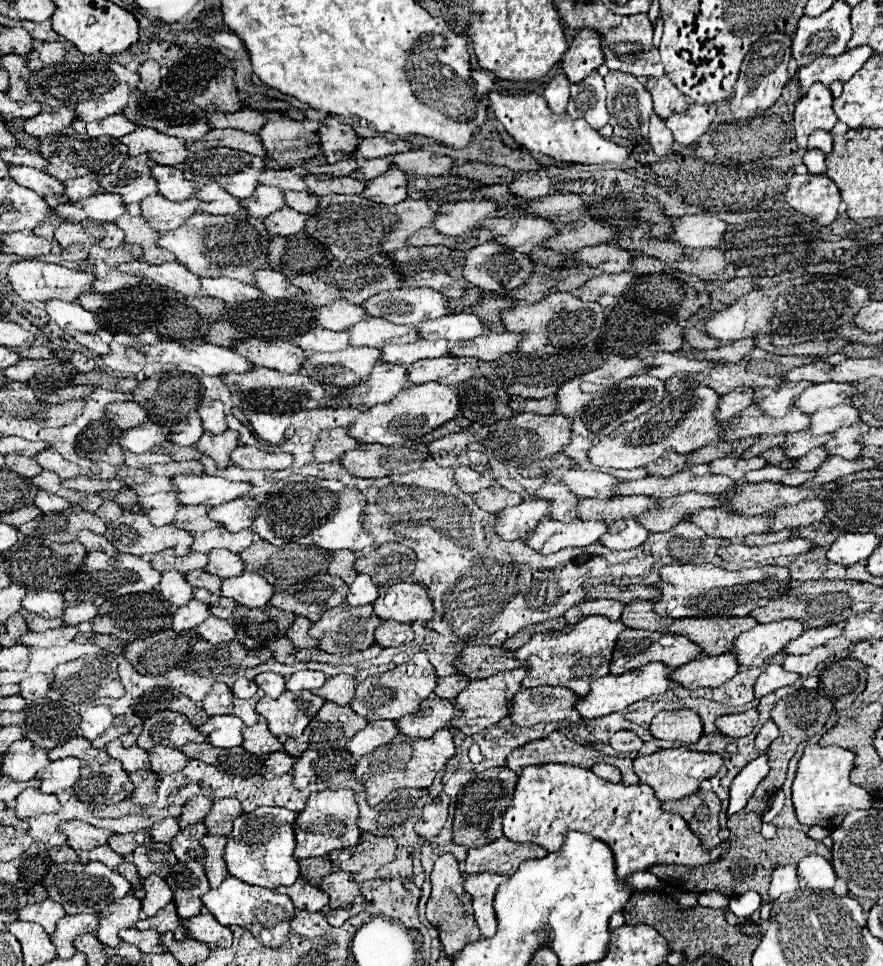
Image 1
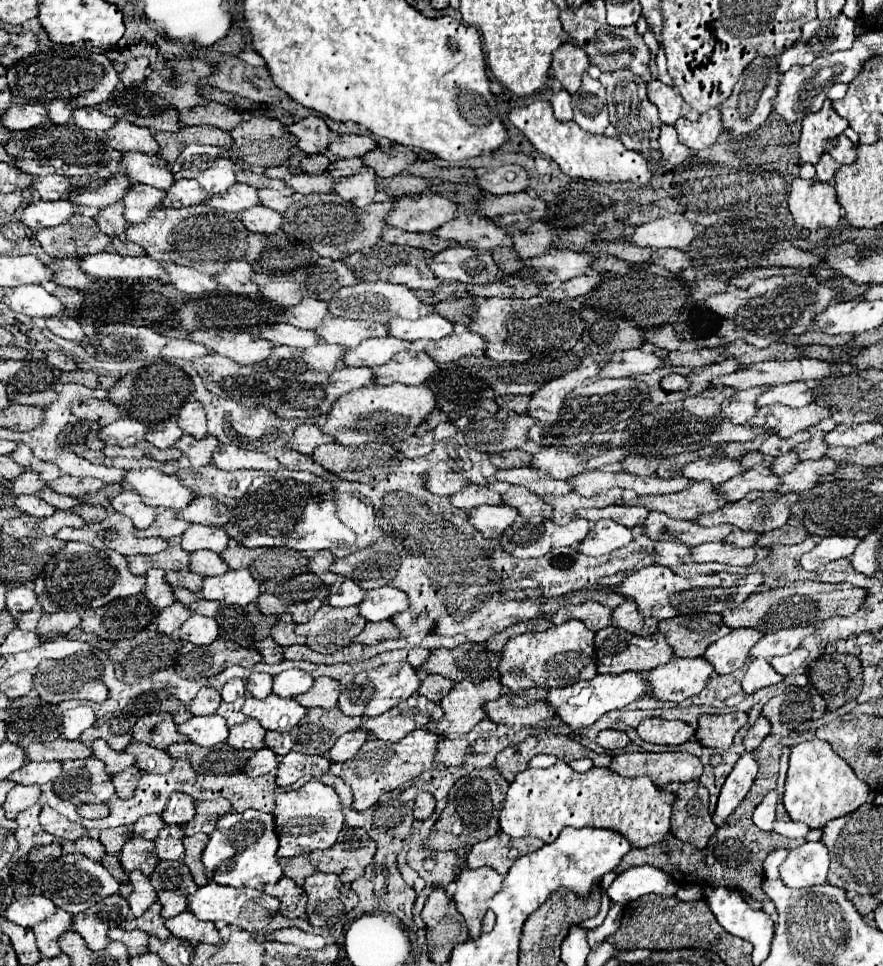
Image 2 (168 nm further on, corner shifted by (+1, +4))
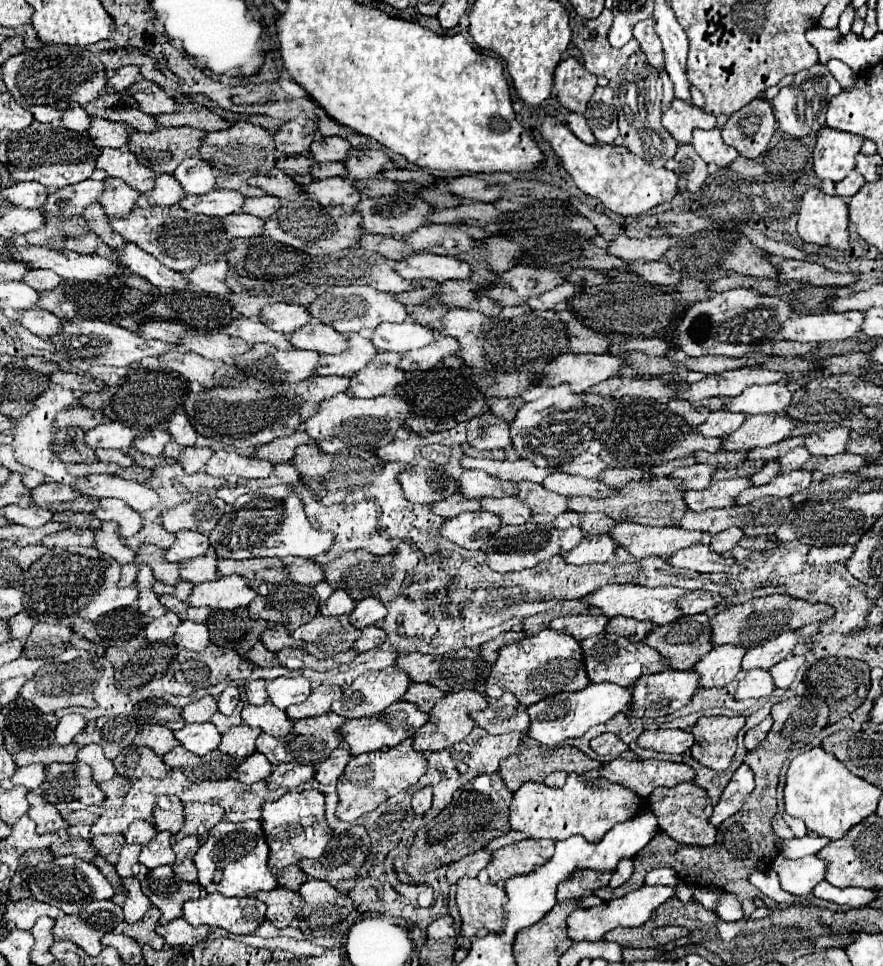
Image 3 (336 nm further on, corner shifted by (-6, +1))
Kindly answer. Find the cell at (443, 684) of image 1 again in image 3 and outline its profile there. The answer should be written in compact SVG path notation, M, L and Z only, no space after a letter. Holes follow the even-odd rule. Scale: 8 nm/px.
M413 683L413 687L409 687L409 691L403 695L403 701L409 701L417 705L423 713L429 713L437 699L441 699L443 695L445 693L441 689L431 687L429 683Z

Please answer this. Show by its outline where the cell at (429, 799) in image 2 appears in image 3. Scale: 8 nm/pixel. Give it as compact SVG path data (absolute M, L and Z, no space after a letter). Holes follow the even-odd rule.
M423 787L423 789L413 793L411 805L413 805L413 811L417 815L423 815L423 813L427 813L431 809L431 791L433 791L431 787Z

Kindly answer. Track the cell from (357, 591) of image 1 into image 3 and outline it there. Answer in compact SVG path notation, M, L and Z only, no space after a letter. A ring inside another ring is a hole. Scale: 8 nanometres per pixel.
M335 589L335 591L331 593L331 597L329 597L325 603L321 603L319 613L321 613L323 617L335 617L335 615L351 613L353 607L355 607L353 599L351 599L343 589Z

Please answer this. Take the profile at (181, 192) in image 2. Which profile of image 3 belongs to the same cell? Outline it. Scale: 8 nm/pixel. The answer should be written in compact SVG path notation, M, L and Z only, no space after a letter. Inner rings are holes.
M157 175L155 177L155 187L145 193L147 201L151 205L177 205L183 199L183 191L171 175Z

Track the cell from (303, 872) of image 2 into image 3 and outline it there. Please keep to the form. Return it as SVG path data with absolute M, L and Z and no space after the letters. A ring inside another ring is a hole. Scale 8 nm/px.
M291 865L291 867L285 867L277 873L277 883L281 887L287 887L289 891L299 891L301 883L305 881L305 875L303 871L297 867L297 865Z

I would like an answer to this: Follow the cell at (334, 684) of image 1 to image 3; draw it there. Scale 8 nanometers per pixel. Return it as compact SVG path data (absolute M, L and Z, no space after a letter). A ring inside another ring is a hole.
M319 685L311 691L311 695L303 701L303 703L297 703L297 705L291 705L285 709L287 717L297 721L297 719L303 719L303 717L317 717L317 715L323 715L323 713L329 713L331 711L331 703L335 699L341 699L341 689L337 685Z

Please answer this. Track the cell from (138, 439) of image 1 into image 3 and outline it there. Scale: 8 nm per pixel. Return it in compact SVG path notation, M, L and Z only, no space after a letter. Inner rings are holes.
M101 423L85 431L85 443L93 449L127 449L133 443L135 433L123 423Z

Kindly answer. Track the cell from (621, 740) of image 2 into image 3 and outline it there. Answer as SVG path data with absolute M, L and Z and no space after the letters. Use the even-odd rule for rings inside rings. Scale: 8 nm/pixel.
M603 733L595 739L591 739L591 749L601 757L617 757L619 753L627 751L629 747L613 733Z

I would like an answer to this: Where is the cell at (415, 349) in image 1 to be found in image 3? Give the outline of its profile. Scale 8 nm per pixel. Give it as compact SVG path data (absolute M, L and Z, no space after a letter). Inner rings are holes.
M359 333L349 335L347 341L349 341L349 347L343 353L321 355L319 367L315 367L315 375L351 377L377 355L373 343L369 339L363 339Z

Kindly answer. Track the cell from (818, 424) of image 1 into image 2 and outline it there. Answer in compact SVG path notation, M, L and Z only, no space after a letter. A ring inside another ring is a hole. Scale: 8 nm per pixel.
M774 404L774 406L762 406L758 414L748 422L752 426L766 426L774 424L774 432L780 438L788 438L800 430L808 430L816 426L820 420L830 418L830 410L818 404L808 404L802 408L788 408L784 404Z

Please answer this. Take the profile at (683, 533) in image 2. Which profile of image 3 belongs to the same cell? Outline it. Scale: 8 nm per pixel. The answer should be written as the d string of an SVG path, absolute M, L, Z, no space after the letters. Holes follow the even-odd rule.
M617 523L609 531L611 539L615 539L617 547L623 547L633 557L667 557L683 547L699 543L703 533L687 531L681 527L649 527L639 523Z

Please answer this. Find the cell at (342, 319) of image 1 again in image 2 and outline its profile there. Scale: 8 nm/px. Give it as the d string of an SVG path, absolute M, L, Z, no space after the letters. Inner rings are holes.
M304 298L300 304L288 308L284 314L284 322L304 330L316 330L326 318L330 318L328 302L316 298Z

